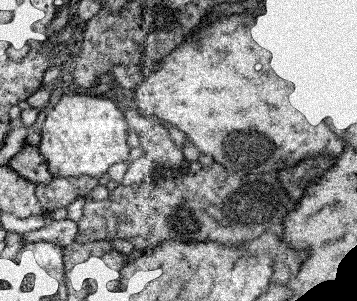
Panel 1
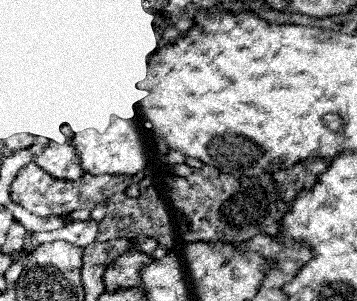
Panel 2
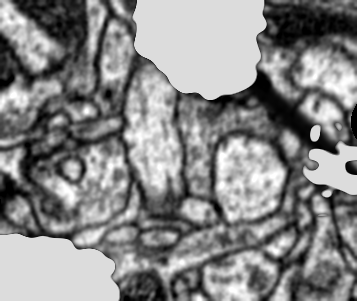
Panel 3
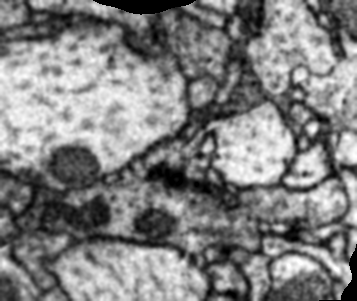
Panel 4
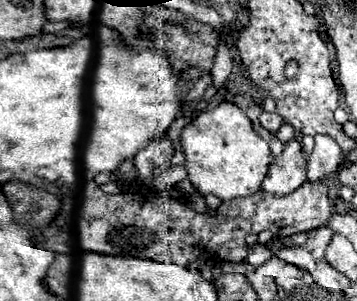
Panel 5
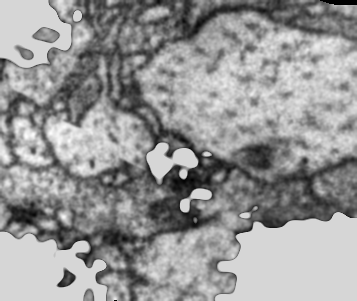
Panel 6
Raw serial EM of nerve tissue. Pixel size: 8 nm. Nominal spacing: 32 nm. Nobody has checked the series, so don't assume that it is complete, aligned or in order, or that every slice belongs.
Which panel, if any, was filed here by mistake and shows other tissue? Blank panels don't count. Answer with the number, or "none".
3

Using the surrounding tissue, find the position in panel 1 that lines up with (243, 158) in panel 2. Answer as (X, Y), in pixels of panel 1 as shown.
(252, 155)

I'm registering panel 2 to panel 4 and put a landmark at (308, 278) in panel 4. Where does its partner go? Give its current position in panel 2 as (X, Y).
(43, 267)

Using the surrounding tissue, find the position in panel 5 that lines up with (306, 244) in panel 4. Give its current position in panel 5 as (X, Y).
(288, 250)

